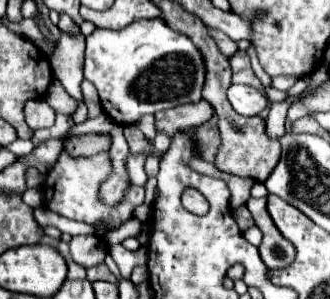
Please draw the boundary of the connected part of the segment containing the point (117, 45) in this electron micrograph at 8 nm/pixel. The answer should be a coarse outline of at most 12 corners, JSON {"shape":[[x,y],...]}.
{"shape":[[165,19],[95,29],[85,79],[115,123],[197,103],[205,63]]}

